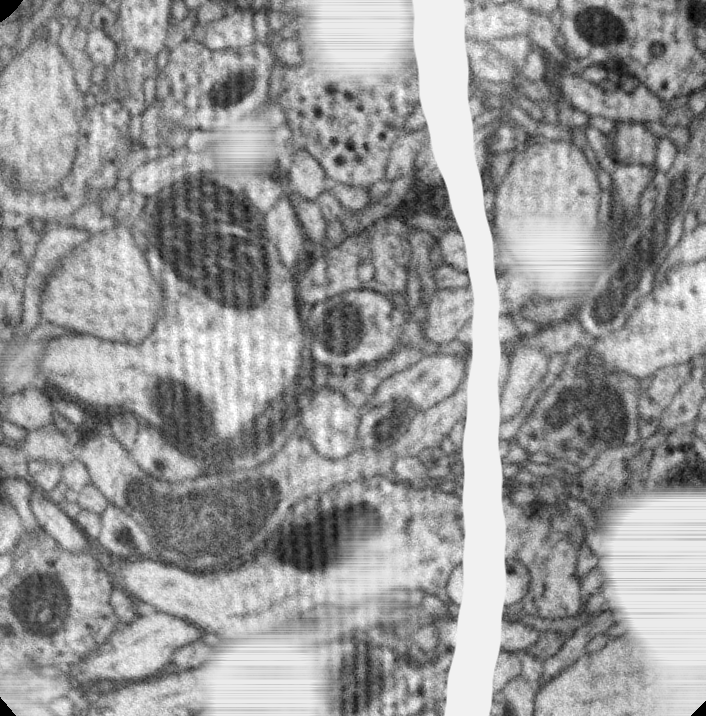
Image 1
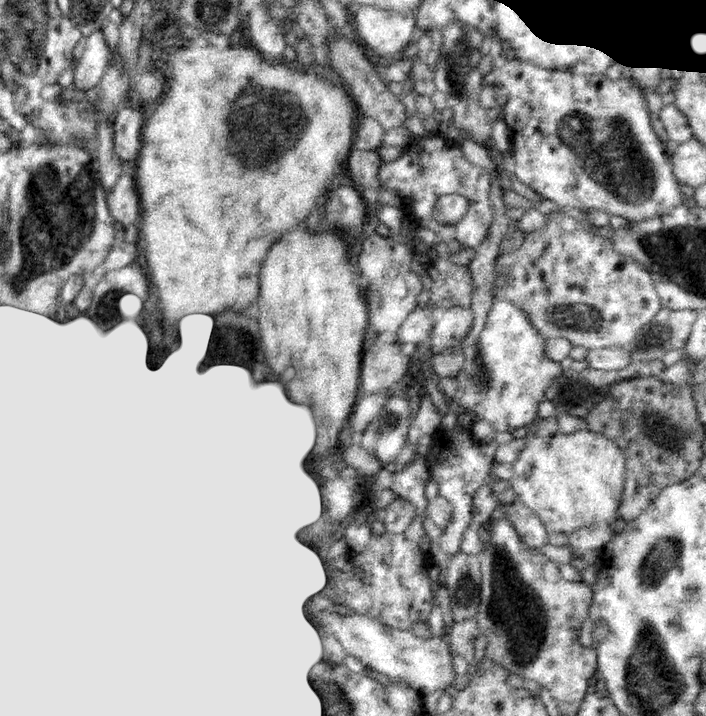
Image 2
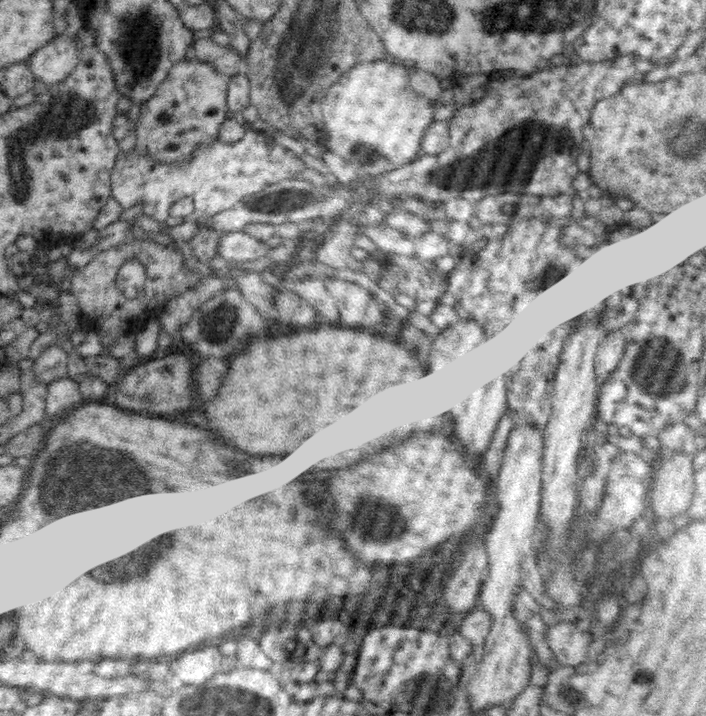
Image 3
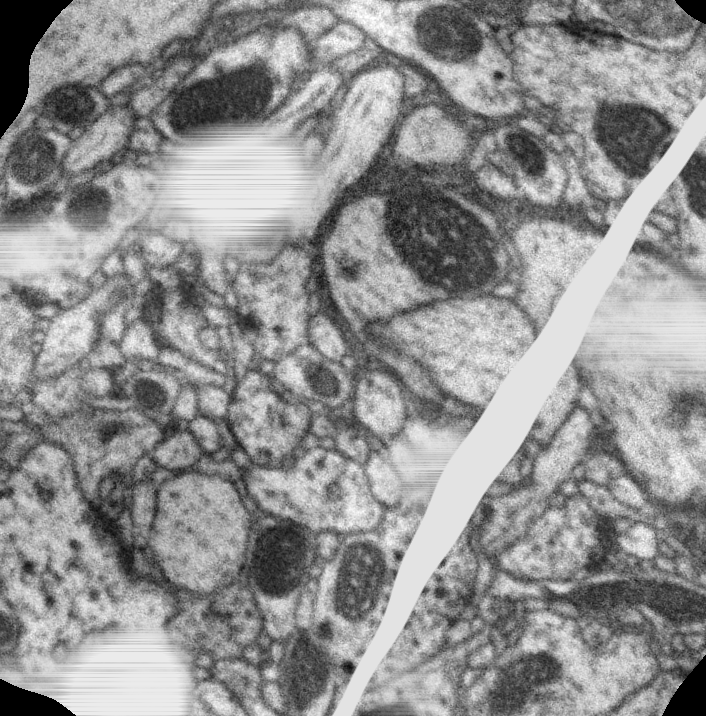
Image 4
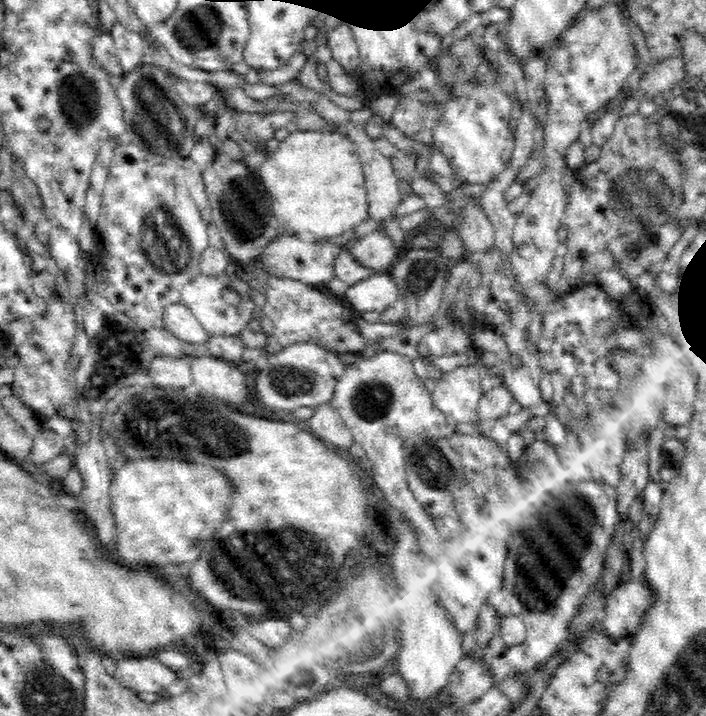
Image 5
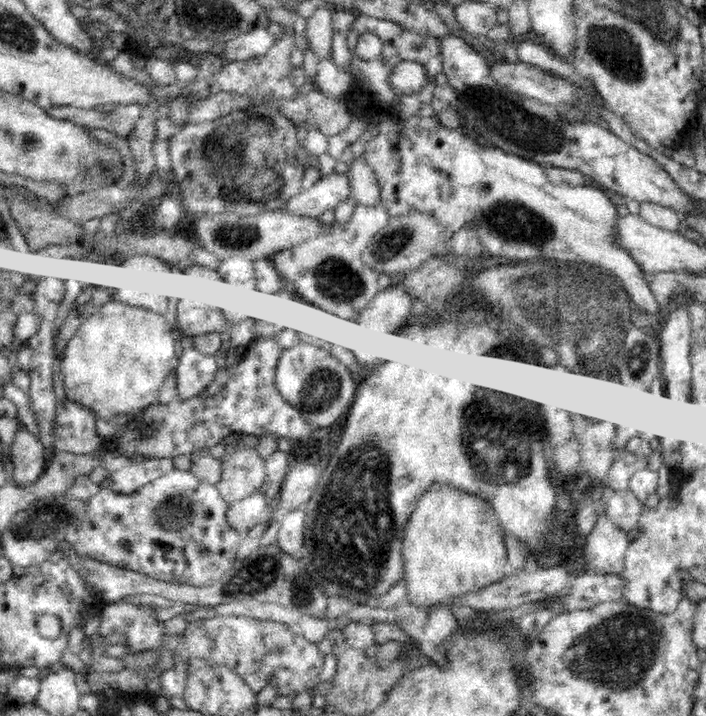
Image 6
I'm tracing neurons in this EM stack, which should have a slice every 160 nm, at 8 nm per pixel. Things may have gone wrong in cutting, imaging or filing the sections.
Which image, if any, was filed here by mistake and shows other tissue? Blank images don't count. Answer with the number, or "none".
none

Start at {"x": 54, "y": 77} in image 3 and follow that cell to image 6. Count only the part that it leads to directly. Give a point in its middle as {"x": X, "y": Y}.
{"x": 59, "y": 696}

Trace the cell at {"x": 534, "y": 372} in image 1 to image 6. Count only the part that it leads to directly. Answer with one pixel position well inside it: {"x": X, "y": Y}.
{"x": 327, "y": 193}

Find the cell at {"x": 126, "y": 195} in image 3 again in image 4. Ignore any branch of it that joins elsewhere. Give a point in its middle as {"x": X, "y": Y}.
{"x": 302, "y": 494}

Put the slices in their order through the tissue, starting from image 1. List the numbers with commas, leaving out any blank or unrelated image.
1, 6, 5, 4, 2, 3

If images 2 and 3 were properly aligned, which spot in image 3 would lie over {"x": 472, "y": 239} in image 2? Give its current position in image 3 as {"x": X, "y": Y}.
{"x": 147, "y": 250}

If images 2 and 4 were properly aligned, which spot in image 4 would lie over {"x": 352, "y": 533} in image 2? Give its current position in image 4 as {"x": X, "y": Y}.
{"x": 230, "y": 301}

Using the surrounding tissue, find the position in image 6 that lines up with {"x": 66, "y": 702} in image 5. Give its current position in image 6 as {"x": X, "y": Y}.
{"x": 629, "y": 626}

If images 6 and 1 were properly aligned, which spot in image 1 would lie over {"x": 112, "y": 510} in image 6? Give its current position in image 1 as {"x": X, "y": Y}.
{"x": 409, "y": 96}

